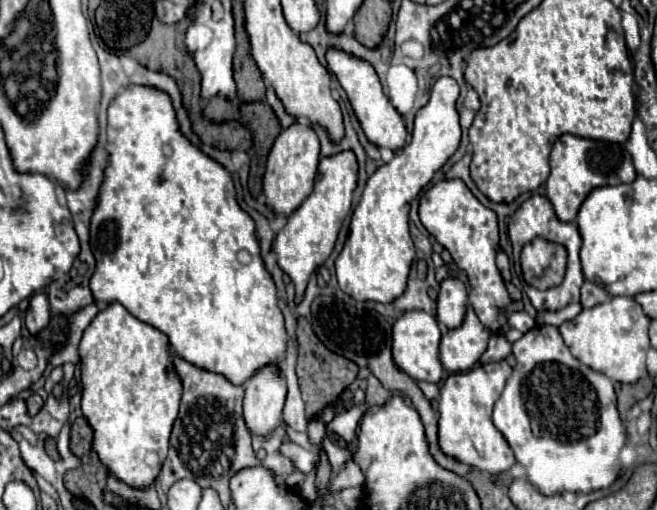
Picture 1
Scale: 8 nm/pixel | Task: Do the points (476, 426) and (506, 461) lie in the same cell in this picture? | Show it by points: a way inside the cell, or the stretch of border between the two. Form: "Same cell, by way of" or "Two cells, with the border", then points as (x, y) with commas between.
Same cell, by way of (488, 443), (492, 454)

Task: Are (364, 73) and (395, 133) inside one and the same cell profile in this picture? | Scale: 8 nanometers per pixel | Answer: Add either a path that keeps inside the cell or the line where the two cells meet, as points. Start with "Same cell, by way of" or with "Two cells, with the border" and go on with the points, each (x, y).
Same cell, by way of (376, 112)

